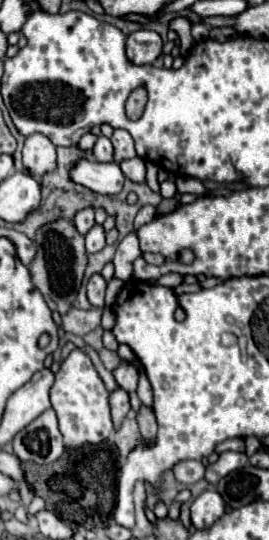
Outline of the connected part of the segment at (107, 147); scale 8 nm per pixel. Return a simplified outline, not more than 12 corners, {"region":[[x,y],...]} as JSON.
{"region":[[100,136],[92,154],[98,162],[112,162],[112,144]]}

